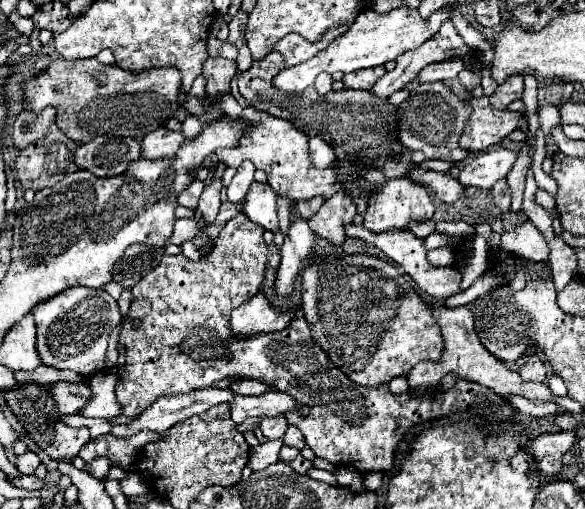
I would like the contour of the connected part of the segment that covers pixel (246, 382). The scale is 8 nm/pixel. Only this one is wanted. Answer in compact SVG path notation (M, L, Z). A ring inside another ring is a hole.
M244 378L244 380L236 380L232 386L230 386L232 392L236 394L262 394L266 390L270 390L268 384L260 382L260 380L252 380L252 378Z

